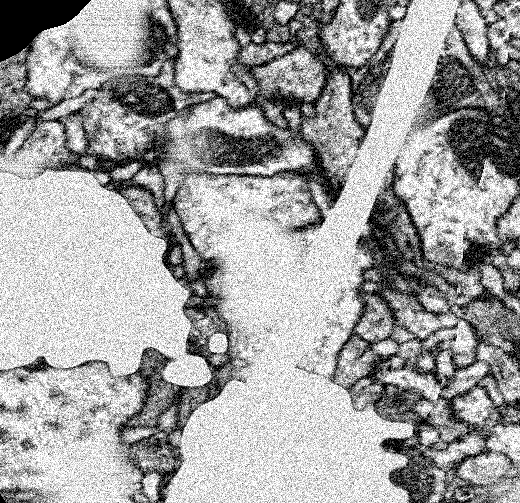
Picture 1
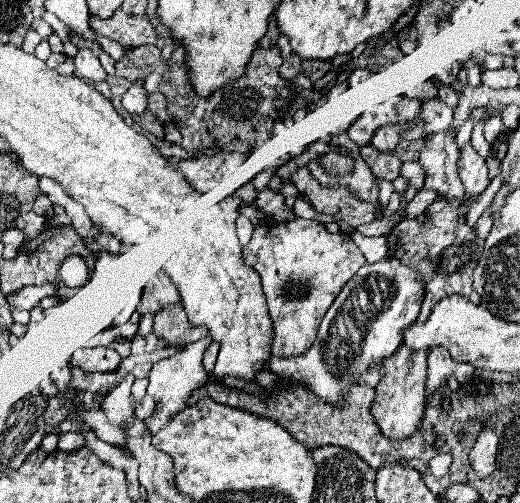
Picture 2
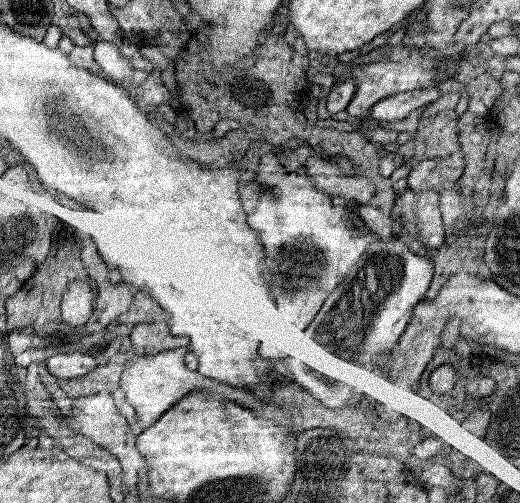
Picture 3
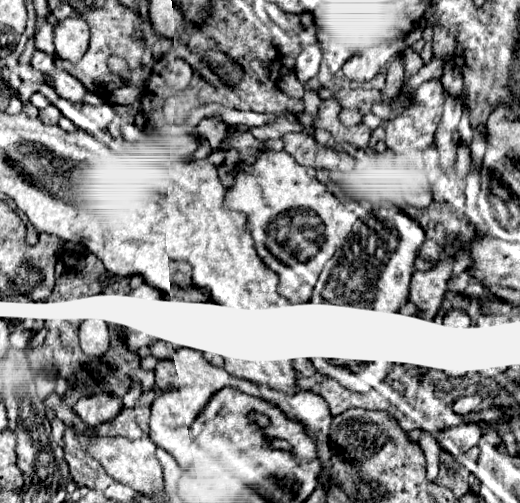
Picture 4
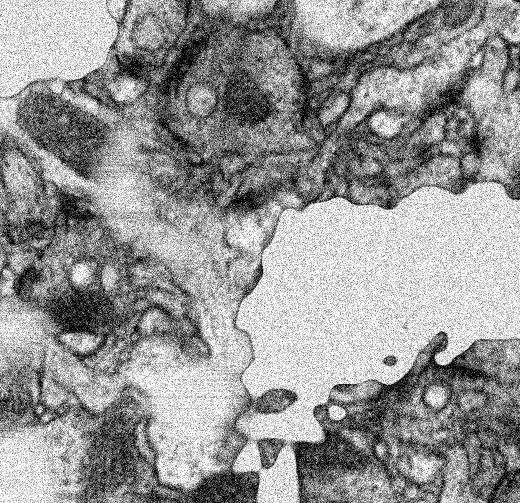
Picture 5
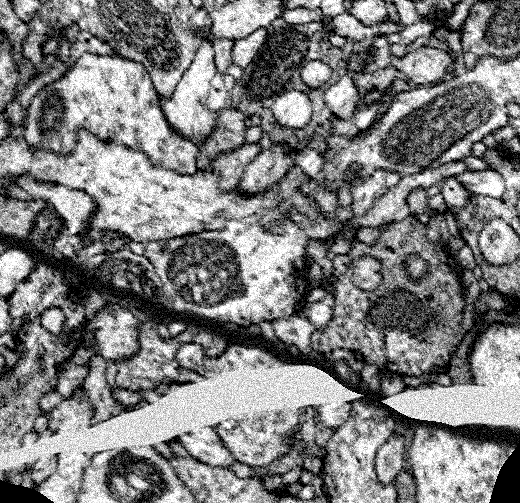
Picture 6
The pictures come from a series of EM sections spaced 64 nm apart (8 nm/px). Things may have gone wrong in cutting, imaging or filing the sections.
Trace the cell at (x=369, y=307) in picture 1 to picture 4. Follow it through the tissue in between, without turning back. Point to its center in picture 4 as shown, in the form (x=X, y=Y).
(x=170, y=376)

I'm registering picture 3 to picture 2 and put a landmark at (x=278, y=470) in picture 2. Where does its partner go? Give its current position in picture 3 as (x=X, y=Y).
(x=262, y=455)

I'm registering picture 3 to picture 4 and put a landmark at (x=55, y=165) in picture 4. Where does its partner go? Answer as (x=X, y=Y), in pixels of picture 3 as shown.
(x=77, y=118)

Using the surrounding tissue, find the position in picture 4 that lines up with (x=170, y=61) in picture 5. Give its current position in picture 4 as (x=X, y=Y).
(x=141, y=79)

